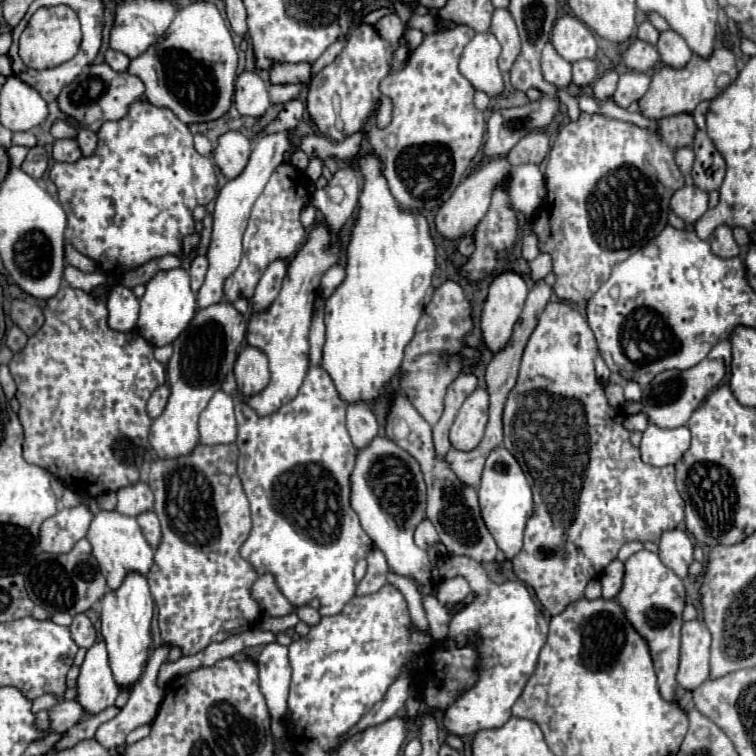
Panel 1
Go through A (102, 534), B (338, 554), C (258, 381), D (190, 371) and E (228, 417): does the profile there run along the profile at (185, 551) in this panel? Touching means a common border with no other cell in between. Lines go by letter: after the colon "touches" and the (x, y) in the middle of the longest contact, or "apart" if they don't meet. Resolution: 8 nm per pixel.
A: touches (151, 562)
B: touches (249, 511)
C: apart
D: touches (177, 456)
E: touches (216, 444)

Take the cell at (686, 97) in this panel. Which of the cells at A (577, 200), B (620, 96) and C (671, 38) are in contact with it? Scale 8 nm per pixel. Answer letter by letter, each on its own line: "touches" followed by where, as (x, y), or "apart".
A: touches (673, 114)
B: touches (648, 87)
C: touches (677, 68)

